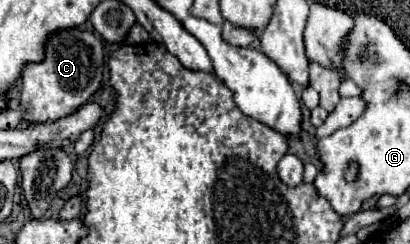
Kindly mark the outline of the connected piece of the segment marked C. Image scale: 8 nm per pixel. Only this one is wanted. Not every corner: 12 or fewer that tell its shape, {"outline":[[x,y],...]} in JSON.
{"outline":[[86,28],[52,32],[22,70],[30,122],[72,114],[100,88],[104,46]]}

